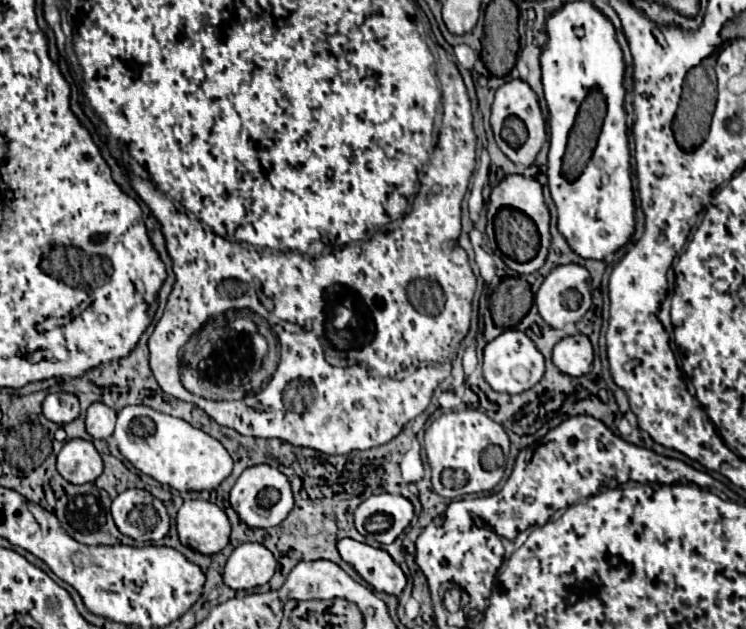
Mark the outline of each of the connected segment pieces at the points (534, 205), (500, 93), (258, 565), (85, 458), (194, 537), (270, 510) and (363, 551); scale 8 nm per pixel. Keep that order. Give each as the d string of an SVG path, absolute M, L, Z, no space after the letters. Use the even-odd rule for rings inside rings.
M509 174L509 176L505 176L505 178L491 190L491 196L489 196L489 202L487 202L486 234L488 236L488 245L492 251L495 251L494 217L495 214L497 214L497 210L503 208L503 206L511 206L511 208L517 208L517 210L525 212L525 214L527 214L529 218L533 218L533 222L537 224L537 230L539 230L539 234L541 234L541 248L539 248L539 252L537 252L537 256L535 256L533 260L529 260L529 262L517 262L517 260L513 260L513 258L509 258L509 256L503 256L505 264L507 264L509 268L513 268L515 272L519 272L519 274L533 274L535 270L539 270L539 268L543 266L545 256L547 256L551 244L550 212L549 208L547 208L547 204L545 204L545 198L543 198L543 188L541 188L541 184L539 184L535 178L531 178L531 176Z
M509 80L509 82L505 82L503 86L497 88L495 100L493 100L493 106L491 106L491 128L493 128L493 132L495 132L495 138L499 140L499 148L501 148L515 164L519 164L519 166L529 166L529 164L535 162L535 158L537 158L537 154L539 154L539 150L541 150L541 146L543 146L547 134L545 134L545 120L543 120L543 114L541 114L537 96L535 96L535 92L529 88L527 82L523 82L523 80ZM511 114L519 116L519 118L525 122L527 132L529 132L527 142L525 142L521 148L517 148L517 150L513 150L511 146L505 146L505 142L503 142L501 136L499 136L501 126L503 126L503 120L505 120L507 116L511 116Z
M257 542L239 544L223 572L223 582L233 590L249 590L261 584L267 584L275 574L275 558L271 550Z
M67 440L57 456L59 474L71 484L93 482L103 472L103 460L89 440Z
M185 500L175 522L179 540L201 554L217 554L229 544L229 518L217 504L209 500Z
M257 464L257 466L245 468L243 474L237 478L235 486L231 488L229 502L231 502L233 510L239 514L239 518L247 526L253 526L253 528L279 526L287 518L291 508L295 506L289 478L269 464Z
M353 538L339 540L337 550L341 558L347 564L351 564L357 570L357 574L377 592L395 594L395 596L403 592L407 578L385 550L357 542Z

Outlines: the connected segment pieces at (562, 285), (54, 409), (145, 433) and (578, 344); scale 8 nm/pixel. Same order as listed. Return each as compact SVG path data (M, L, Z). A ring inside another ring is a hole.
M561 264L555 266L543 280L539 292L535 294L535 304L541 318L553 326L563 328L569 322L577 322L591 308L591 290L589 290L589 272L579 264ZM567 290L577 290L581 302L573 304L573 298L563 298Z
M71 392L47 394L47 398L43 400L43 416L57 424L67 424L69 420L75 420L79 416L77 396Z
M145 404L125 406L117 412L113 438L119 452L137 470L179 492L215 490L233 470L233 460L219 440L211 438L199 428L193 428L181 418L173 418Z
M585 334L567 336L559 340L553 348L555 366L569 376L583 376L591 370L593 348Z

